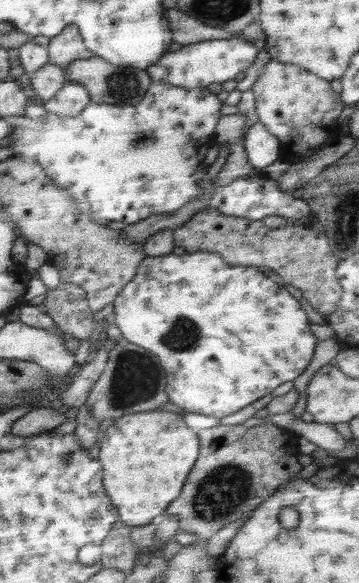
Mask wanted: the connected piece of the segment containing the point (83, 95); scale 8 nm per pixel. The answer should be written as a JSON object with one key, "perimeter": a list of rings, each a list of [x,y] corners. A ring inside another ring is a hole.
{"perimeter":[[[67,81],[66,84],[48,101],[45,102],[44,108],[47,112],[52,112],[61,117],[72,117],[80,114],[91,97],[88,89],[79,82]]]}

